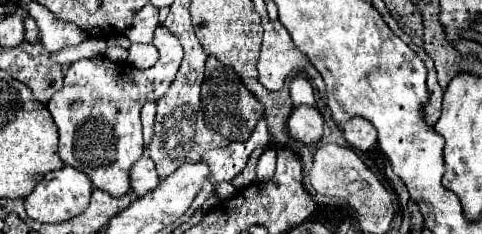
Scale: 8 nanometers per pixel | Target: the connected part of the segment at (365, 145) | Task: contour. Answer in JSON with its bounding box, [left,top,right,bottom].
[340,116,376,152]

